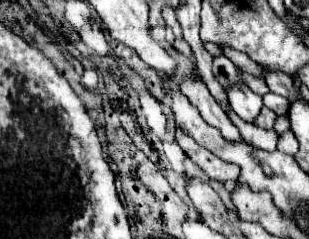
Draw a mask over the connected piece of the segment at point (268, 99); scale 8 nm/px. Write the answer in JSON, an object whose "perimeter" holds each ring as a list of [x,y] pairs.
{"perimeter":[[[267,93],[263,97],[263,103],[267,107],[271,107],[277,115],[287,115],[287,109],[289,109],[289,101],[285,97],[279,97],[279,95],[273,95],[273,93]]]}

